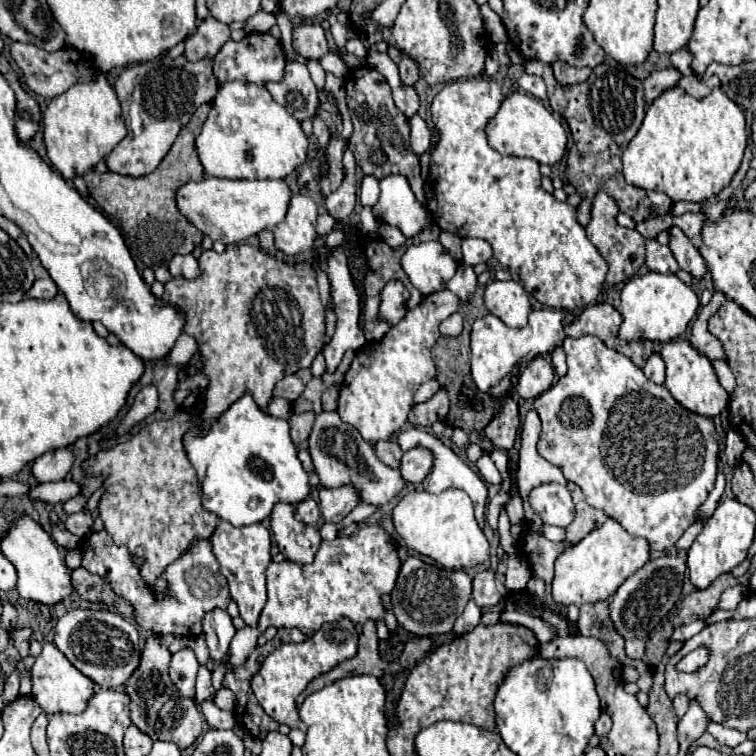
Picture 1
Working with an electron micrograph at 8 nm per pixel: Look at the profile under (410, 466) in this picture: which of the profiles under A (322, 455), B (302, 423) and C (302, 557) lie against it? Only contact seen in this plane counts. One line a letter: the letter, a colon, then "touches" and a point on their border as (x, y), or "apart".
A: touches (401, 475)
B: apart
C: apart

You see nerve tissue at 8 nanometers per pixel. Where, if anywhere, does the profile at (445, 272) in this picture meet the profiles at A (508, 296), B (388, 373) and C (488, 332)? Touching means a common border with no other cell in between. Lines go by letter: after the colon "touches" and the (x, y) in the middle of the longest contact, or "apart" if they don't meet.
A: apart
B: touches (434, 291)
C: apart

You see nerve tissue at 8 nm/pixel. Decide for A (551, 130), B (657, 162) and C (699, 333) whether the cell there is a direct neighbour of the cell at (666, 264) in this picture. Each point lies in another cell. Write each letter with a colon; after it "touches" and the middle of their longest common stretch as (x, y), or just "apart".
A: apart
B: apart
C: apart

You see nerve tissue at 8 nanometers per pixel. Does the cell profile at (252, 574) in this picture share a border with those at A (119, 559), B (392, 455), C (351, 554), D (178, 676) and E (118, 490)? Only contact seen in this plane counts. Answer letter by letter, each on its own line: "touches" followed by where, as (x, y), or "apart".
A: touches (219, 568)
B: apart
C: touches (266, 598)
D: apart
E: touches (214, 528)

